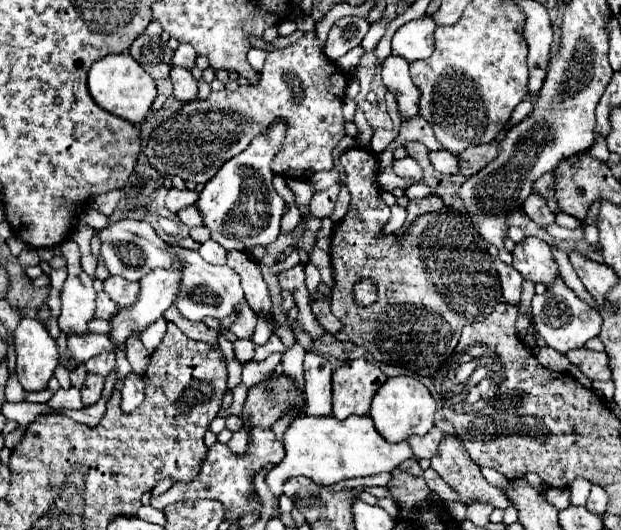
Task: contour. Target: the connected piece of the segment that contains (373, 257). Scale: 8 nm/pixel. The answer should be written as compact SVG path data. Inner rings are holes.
M357 146L349 148L341 156L341 166L345 170L345 186L351 192L351 208L347 216L339 224L335 224L331 244L331 264L335 270L331 312L343 324L343 330L335 334L335 338L341 342L347 340L367 348L377 362L401 366L413 374L433 378L443 360L447 360L455 350L461 328L465 324L485 320L493 312L493 306L501 302L501 284L497 278L493 258L487 252L487 244L473 228L473 224L451 208L419 216L401 238L395 236L379 238L377 232L389 220L389 206L381 200L377 184L379 164L375 154ZM363 278L369 278L377 284L377 302L369 304L367 308L353 308L353 286Z

